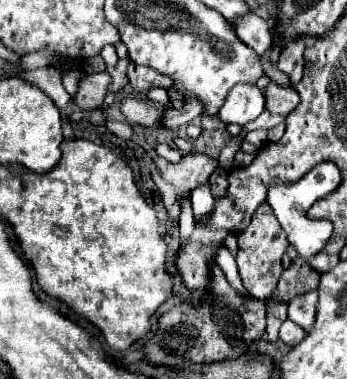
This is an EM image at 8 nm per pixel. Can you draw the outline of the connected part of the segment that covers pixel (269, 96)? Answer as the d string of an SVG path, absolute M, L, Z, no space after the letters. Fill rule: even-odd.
M270 82L266 86L264 98L266 98L266 110L280 116L288 116L290 110L298 106L298 92L294 88L278 86L276 82Z

